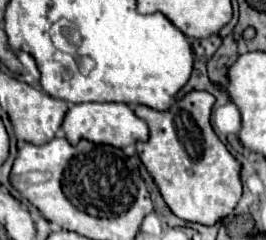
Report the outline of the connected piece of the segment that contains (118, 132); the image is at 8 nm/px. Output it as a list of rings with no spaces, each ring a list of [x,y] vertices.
[[[73,104],[63,120],[63,130],[67,140],[75,146],[81,138],[95,142],[95,144],[109,144],[115,148],[127,148],[129,144],[135,144],[139,140],[147,140],[149,138],[149,128],[145,124],[145,120],[137,118],[133,114],[133,110],[127,104]]]

